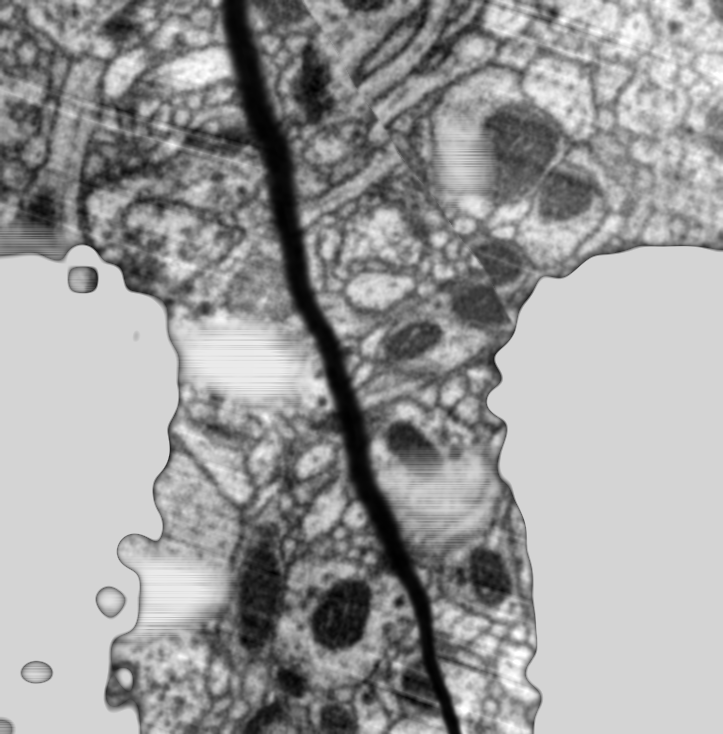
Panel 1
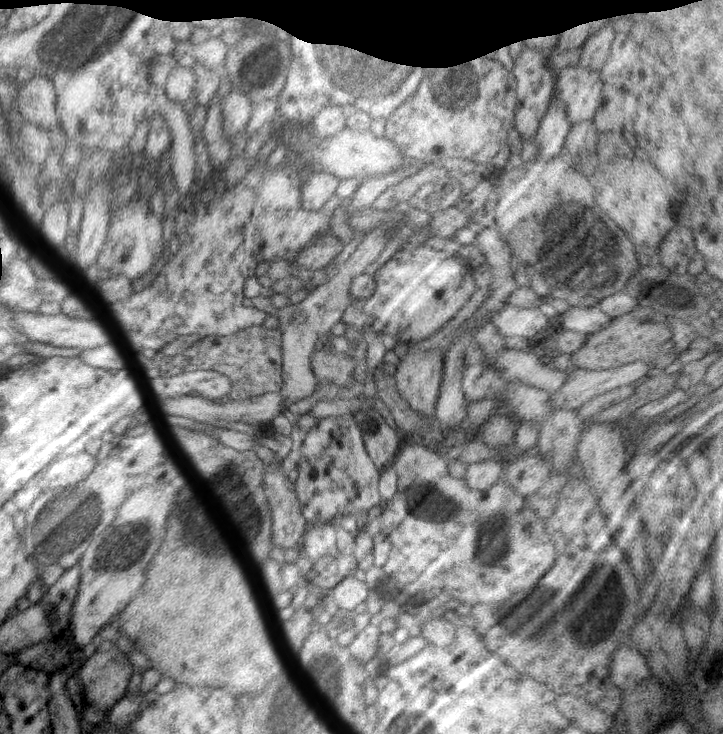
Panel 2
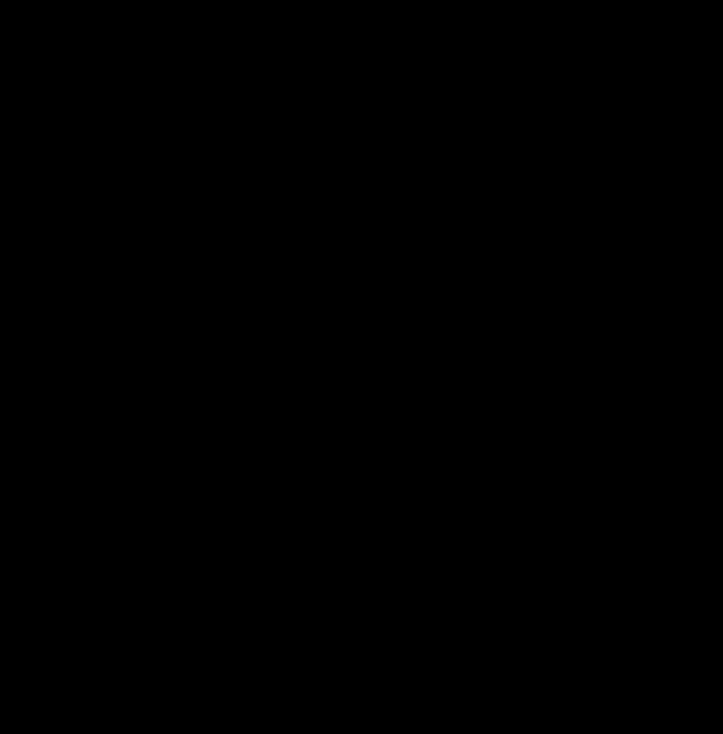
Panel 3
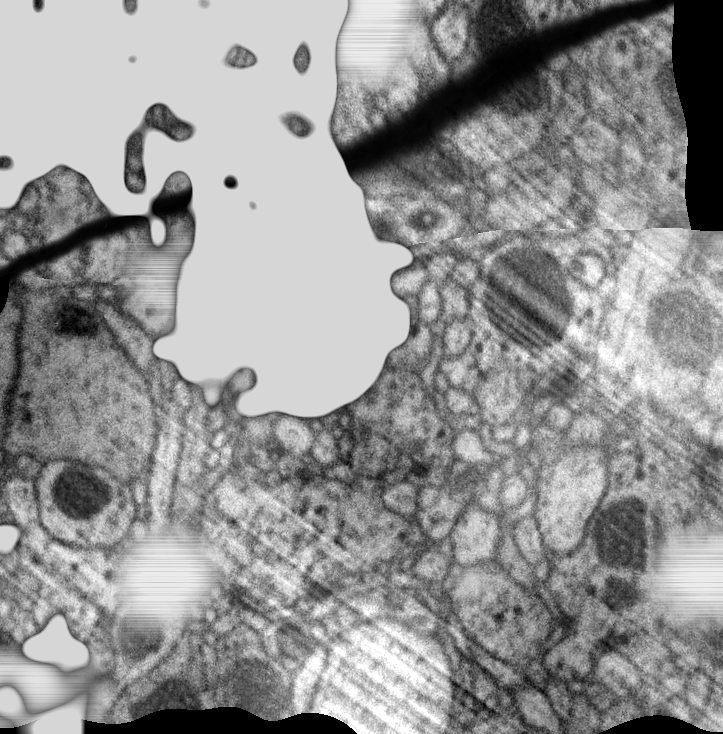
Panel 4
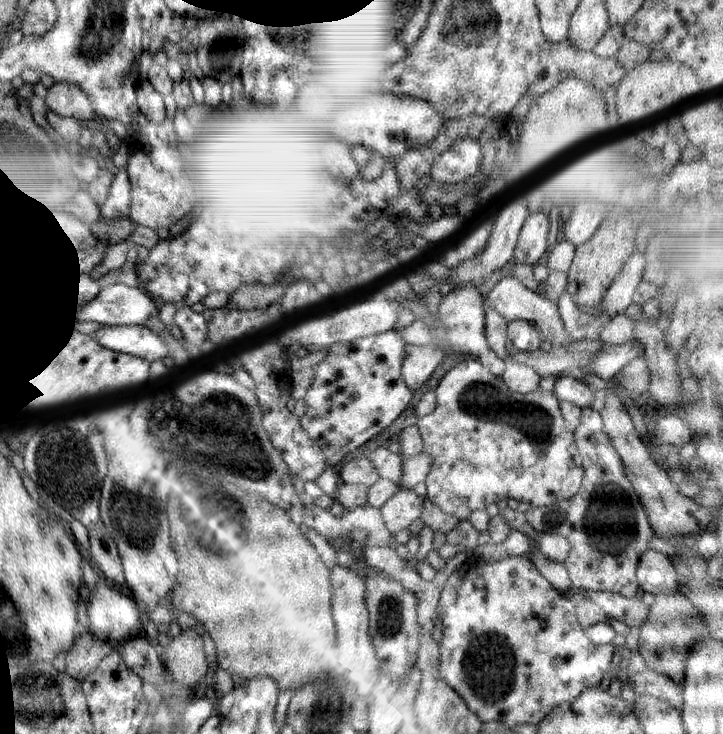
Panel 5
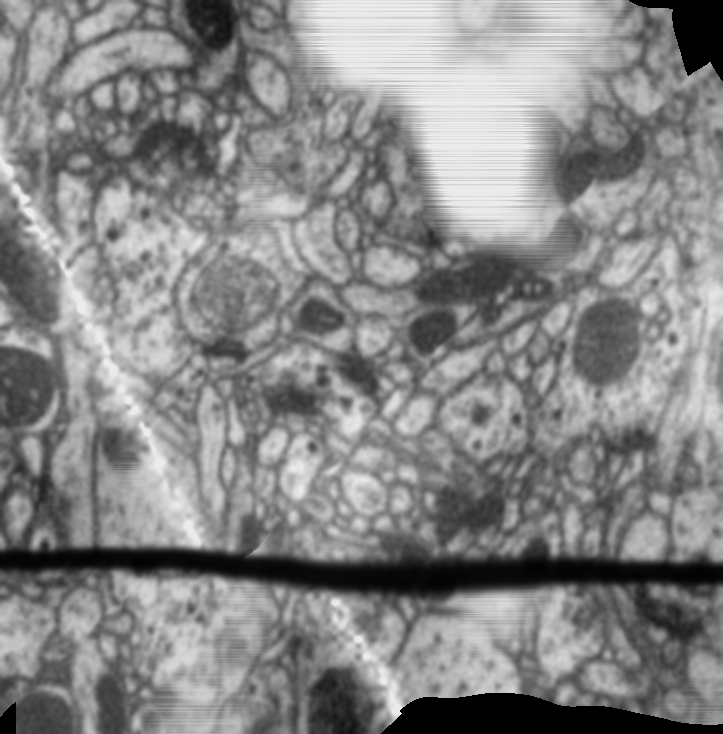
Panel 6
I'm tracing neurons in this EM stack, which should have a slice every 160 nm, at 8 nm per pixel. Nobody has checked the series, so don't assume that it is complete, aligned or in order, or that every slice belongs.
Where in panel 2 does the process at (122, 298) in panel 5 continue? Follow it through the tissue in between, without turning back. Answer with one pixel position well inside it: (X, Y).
(66, 333)

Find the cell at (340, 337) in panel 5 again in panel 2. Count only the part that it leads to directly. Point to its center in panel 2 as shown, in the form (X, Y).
(256, 412)

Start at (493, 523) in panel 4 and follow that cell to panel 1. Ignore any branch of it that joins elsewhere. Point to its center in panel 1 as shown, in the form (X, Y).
(517, 670)

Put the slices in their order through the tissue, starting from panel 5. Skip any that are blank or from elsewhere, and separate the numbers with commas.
5, 2, 1, 6, 4

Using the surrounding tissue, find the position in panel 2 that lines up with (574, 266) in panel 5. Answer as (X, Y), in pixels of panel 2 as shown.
(583, 349)

